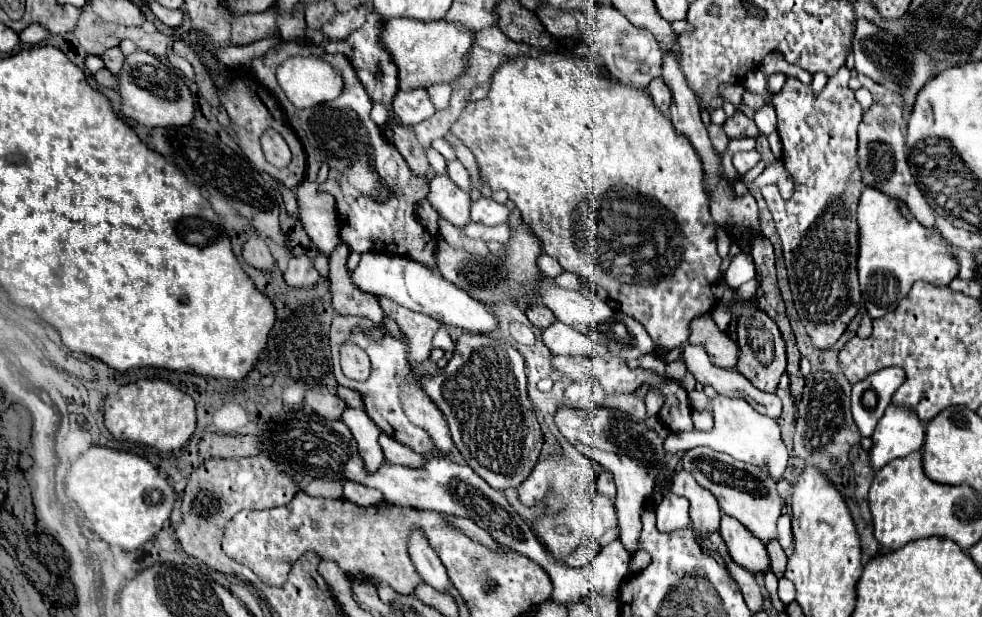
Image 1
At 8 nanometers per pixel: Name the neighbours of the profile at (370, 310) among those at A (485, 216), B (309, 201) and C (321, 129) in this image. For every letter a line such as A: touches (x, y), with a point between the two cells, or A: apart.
A: apart
B: touches (335, 249)
C: touches (345, 246)

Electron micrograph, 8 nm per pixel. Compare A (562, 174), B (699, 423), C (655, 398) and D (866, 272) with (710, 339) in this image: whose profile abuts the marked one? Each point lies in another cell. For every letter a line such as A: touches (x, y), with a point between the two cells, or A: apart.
A: touches (691, 321)
B: apart
C: apart
D: apart

